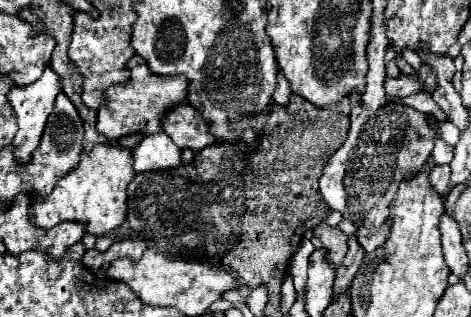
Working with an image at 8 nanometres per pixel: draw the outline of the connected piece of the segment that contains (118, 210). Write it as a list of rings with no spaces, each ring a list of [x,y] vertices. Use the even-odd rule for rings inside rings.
[[[119,141],[95,145],[89,153],[81,153],[81,161],[73,171],[61,177],[55,189],[45,199],[31,199],[31,223],[41,229],[51,229],[59,221],[79,221],[91,235],[113,231],[125,221],[127,213],[127,185],[135,177],[133,151],[125,149]]]

